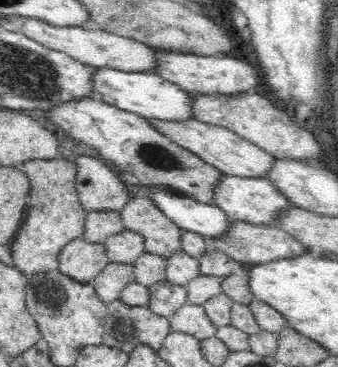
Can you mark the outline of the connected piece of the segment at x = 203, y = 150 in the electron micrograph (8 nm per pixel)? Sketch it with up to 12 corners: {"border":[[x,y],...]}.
{"border":[[147,118],[224,174],[266,178],[273,155],[223,126]]}

